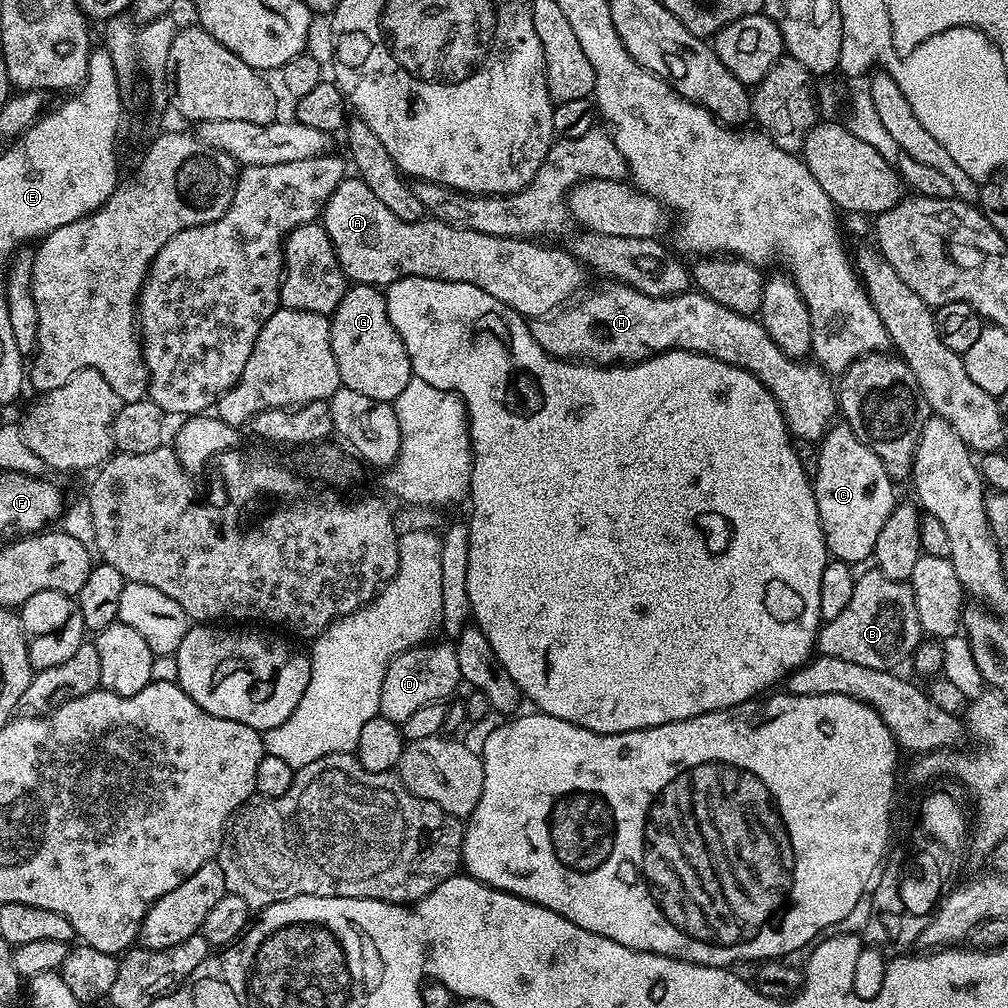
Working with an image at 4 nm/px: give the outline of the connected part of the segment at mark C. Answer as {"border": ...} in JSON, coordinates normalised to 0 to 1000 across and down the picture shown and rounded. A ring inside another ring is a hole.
{"border":[[[826,420],[813,438],[812,470],[808,475],[810,501],[813,511],[813,521],[817,527],[817,541],[828,555],[846,562],[852,562],[857,555],[864,553],[869,546],[871,530],[875,530],[875,522],[879,522],[879,514],[883,514],[886,504],[891,499],[887,478],[879,470],[879,462],[859,441],[853,439],[840,421]]]}

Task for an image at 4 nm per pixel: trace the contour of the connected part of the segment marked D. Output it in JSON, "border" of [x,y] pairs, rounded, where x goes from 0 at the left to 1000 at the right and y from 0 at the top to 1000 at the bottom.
{"border":[[[422,637],[415,643],[403,645],[387,657],[379,673],[376,709],[389,714],[392,718],[400,719],[401,714],[411,708],[411,704],[419,704],[419,700],[424,698],[443,695],[443,690],[452,682],[457,682],[454,649],[451,642],[447,638],[429,638]]]}

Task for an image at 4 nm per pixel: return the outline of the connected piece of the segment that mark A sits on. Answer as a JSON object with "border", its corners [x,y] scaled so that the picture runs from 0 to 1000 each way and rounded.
{"border":[[[343,177],[327,192],[319,211],[319,221],[333,249],[338,267],[346,279],[355,282],[384,284],[404,274],[466,280],[482,288],[482,292],[490,292],[494,300],[506,304],[515,313],[540,315],[563,303],[572,293],[570,290],[579,278],[580,267],[563,248],[559,250],[556,246],[539,246],[536,243],[539,241],[528,238],[507,238],[501,234],[487,234],[470,228],[451,226],[428,216],[415,220],[399,220],[395,212],[383,208],[383,204],[379,204],[375,196],[371,196],[371,188],[367,188],[367,185],[363,185],[356,177]]]}

